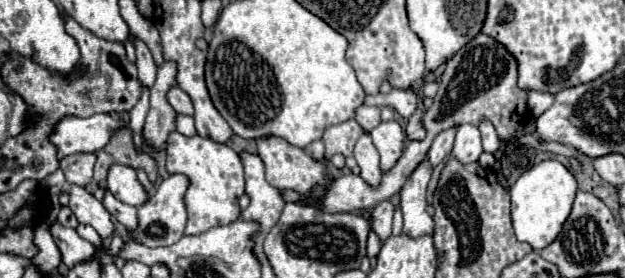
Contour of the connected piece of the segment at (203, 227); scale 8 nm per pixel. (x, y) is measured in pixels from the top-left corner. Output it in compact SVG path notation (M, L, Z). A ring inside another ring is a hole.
M174 131L166 141L166 155L166 171L170 175L186 175L190 181L184 197L188 211L186 235L200 235L216 225L228 225L240 217L238 199L244 195L244 169L232 147L216 143L210 137L186 137Z

